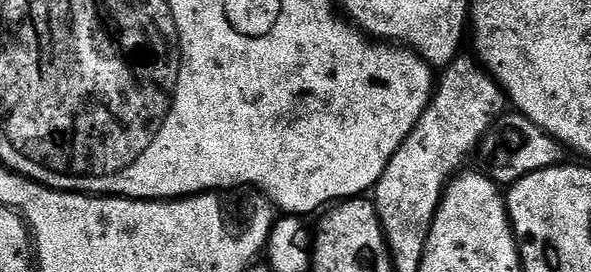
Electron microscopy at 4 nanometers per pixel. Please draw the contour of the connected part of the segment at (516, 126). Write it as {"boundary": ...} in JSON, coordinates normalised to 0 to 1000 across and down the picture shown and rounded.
{"boundary":[[[844,419],[829,456],[805,555],[805,570],[816,581],[814,625],[832,669],[844,680],[866,680],[873,662],[900,640],[904,629],[941,614],[953,596],[954,544],[942,511],[934,507],[920,474],[909,467],[887,419],[856,419]]]}

